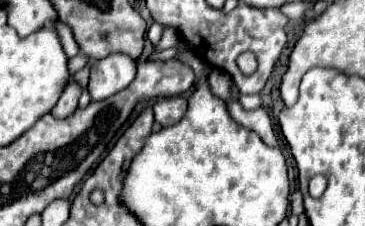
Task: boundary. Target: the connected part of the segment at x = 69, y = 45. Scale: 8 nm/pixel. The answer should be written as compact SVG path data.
M56 22L54 26L58 30L58 36L60 36L60 42L64 46L64 52L68 58L74 58L78 54L78 46L76 46L76 40L72 36L72 30L68 30L68 26L64 26L64 22Z

